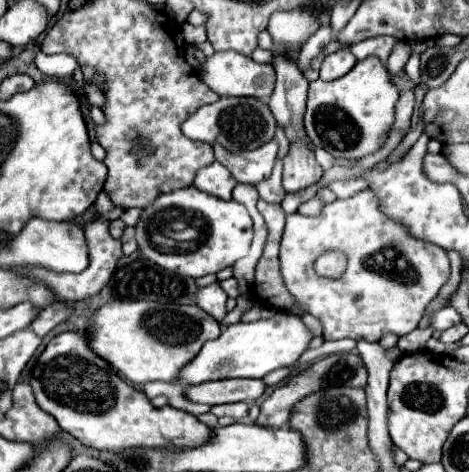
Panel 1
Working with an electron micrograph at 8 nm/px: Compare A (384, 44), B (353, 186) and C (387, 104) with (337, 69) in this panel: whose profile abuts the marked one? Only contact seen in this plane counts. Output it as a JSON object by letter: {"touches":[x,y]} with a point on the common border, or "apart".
{"A":{"touches":[352,53]},"B":"apart","C":{"touches":[340,77]}}

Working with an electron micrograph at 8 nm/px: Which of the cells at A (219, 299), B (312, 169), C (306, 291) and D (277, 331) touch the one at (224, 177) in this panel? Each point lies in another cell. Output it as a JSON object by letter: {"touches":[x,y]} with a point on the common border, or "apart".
{"A":"apart","B":"apart","C":"apart","D":"apart"}

